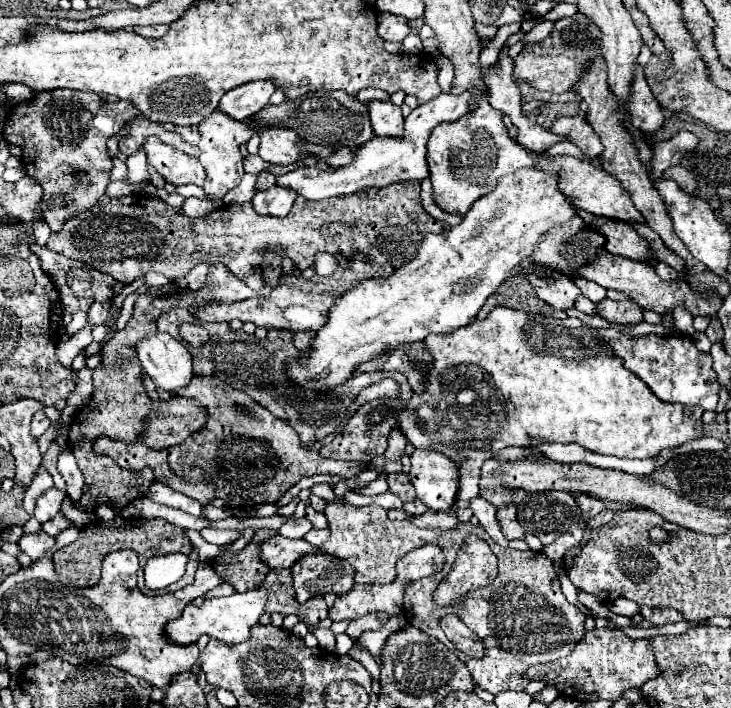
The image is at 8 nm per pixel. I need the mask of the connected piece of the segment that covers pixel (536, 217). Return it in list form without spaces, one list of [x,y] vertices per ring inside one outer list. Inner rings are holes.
[[[520,168],[514,174],[500,178],[490,194],[476,200],[458,226],[452,226],[444,234],[424,236],[416,256],[396,268],[388,278],[366,278],[338,296],[328,312],[328,322],[316,332],[310,352],[300,352],[296,358],[286,360],[286,380],[292,386],[310,390],[336,388],[348,380],[360,364],[392,352],[400,344],[420,342],[428,334],[450,334],[452,330],[470,324],[488,296],[494,294],[508,276],[516,276],[522,270],[532,272],[534,262],[546,268],[562,268],[566,276],[574,278],[568,270],[590,264],[604,242],[604,236],[588,230],[576,214],[576,208],[560,194],[556,176],[544,174],[538,168]]]

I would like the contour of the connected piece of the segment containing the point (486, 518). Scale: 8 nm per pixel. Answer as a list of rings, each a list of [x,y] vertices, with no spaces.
[[[482,496],[472,498],[470,502],[470,510],[474,512],[474,516],[480,520],[480,524],[484,526],[484,530],[490,534],[490,538],[500,544],[500,546],[508,546],[508,540],[504,538],[504,534],[500,532],[500,524],[496,520],[496,506],[492,506],[488,500],[484,500]]]

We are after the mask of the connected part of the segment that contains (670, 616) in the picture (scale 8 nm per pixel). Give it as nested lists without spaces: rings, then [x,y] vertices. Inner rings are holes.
[[[642,606],[640,614],[648,622],[652,622],[656,626],[670,624],[670,622],[682,622],[682,614],[678,610],[672,610],[672,608],[649,608],[648,606]]]

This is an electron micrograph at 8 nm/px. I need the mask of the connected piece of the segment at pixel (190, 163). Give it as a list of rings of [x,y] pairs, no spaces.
[[[150,136],[144,142],[148,162],[164,176],[168,184],[204,184],[204,168],[196,156],[188,156],[172,146],[166,146],[156,136]]]

